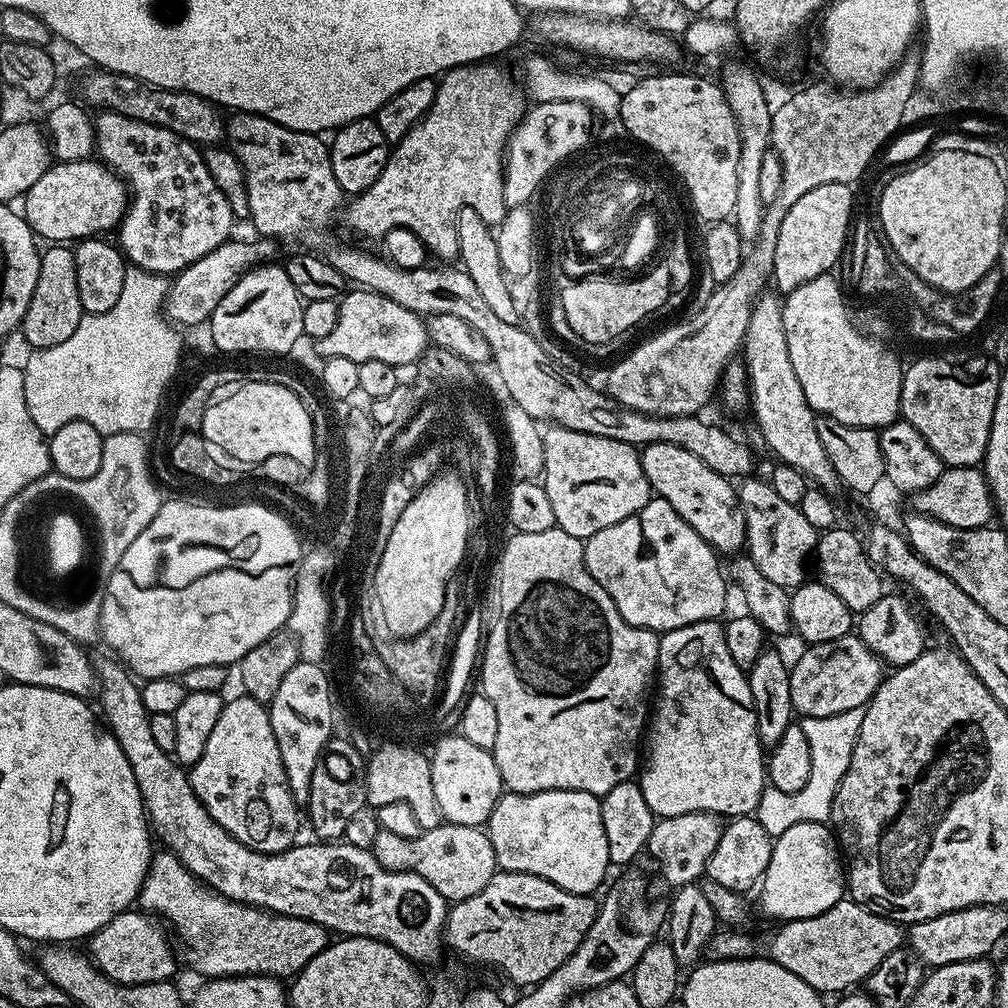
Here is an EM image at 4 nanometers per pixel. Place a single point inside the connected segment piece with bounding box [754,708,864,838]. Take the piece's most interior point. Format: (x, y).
(832, 739)

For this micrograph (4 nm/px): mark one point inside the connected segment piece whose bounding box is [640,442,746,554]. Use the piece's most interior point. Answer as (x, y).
(707, 501)

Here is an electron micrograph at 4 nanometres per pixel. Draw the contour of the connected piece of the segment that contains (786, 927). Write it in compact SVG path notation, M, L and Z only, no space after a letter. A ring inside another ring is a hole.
M850 898L840 900L814 918L789 920L777 928L780 929L768 940L767 959L790 970L790 974L798 974L802 982L814 986L821 994L855 989L859 980L860 983L867 981L882 958L901 951L903 944L900 943L906 940L905 929L895 920L874 914Z

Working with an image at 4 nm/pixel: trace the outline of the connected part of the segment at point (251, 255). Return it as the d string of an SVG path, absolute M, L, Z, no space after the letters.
M229 238L222 246L218 246L218 250L210 250L210 254L198 258L198 262L194 262L189 268L175 273L166 301L166 316L173 325L200 324L203 320L205 323L218 306L218 302L222 302L222 298L249 270L275 257L272 256L276 252L275 239L236 239Z

